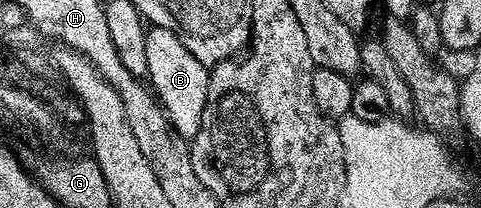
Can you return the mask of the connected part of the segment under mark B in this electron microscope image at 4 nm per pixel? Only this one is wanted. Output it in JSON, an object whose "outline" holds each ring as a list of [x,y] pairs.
{"outline":[[[152,26],[145,33],[144,51],[148,69],[147,81],[168,116],[169,126],[185,140],[198,136],[198,128],[202,124],[202,108],[206,106],[208,95],[209,67],[199,62],[188,51],[186,44],[182,44],[179,34],[161,26]]]}

